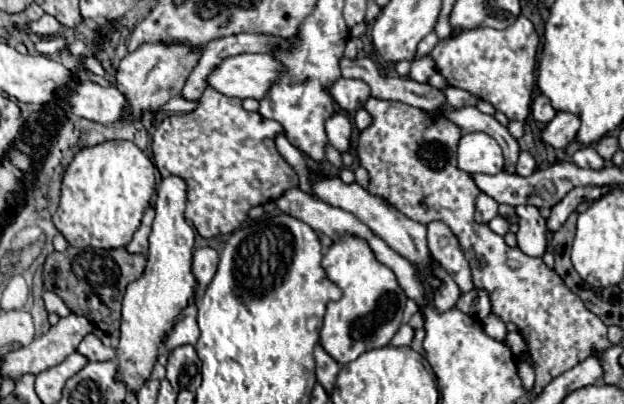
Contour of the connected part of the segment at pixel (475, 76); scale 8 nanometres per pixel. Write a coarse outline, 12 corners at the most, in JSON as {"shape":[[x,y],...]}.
{"shape":[[453,34],[427,54],[449,86],[525,122],[539,34]]}

